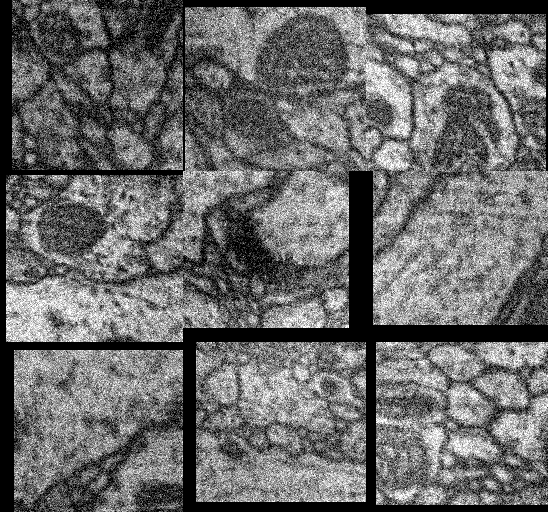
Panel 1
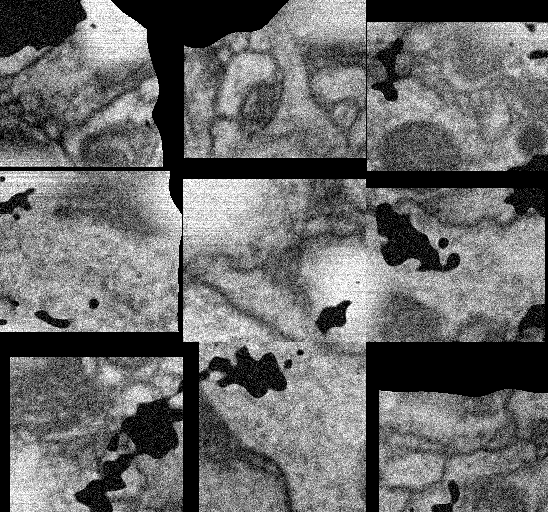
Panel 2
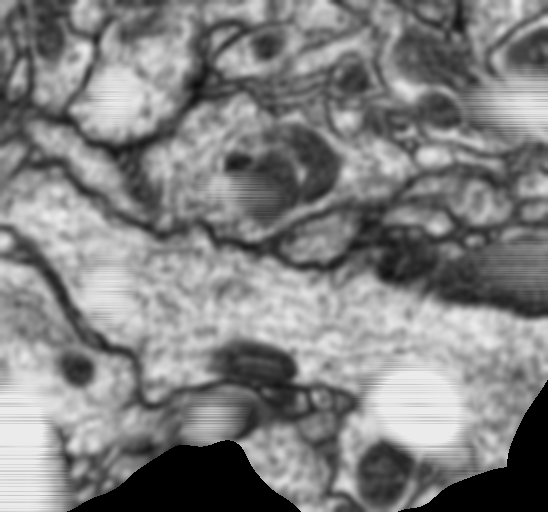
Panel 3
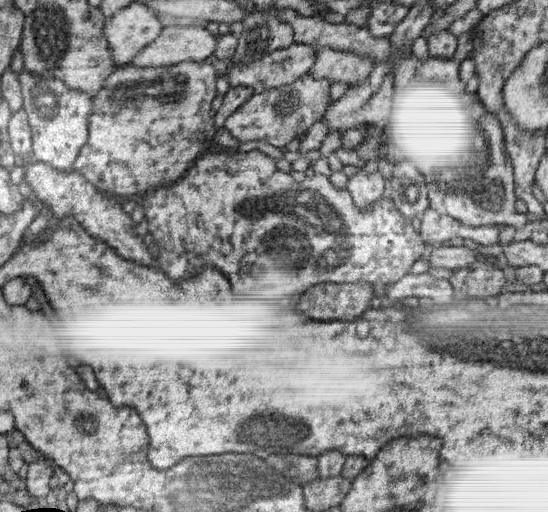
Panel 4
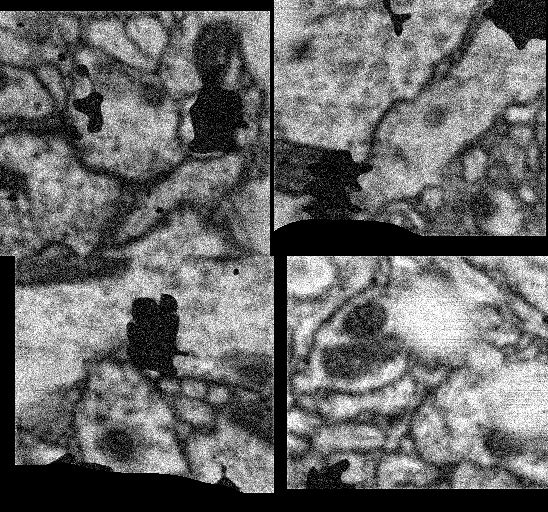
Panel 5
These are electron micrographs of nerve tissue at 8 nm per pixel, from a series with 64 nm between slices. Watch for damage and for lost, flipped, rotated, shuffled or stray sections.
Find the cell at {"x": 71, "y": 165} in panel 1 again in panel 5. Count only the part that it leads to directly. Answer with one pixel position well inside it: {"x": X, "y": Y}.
{"x": 123, "y": 123}

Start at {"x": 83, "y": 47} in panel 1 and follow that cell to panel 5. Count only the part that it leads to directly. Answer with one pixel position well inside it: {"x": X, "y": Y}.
{"x": 149, "y": 35}

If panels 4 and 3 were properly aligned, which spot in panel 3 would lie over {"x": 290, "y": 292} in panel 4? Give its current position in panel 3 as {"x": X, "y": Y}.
{"x": 269, "y": 236}

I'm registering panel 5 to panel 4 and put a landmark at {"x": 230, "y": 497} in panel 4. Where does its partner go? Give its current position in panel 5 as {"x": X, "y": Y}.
{"x": 280, "y": 180}

